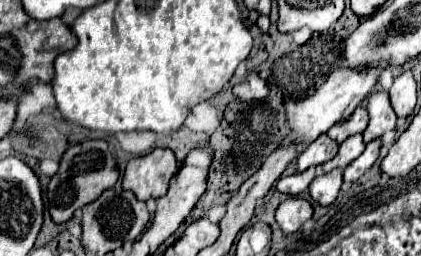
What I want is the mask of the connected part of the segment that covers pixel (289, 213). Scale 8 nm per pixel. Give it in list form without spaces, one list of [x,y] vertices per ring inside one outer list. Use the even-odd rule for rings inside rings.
[[[288,197],[276,209],[276,223],[284,233],[296,233],[310,217],[312,205],[302,197]]]

